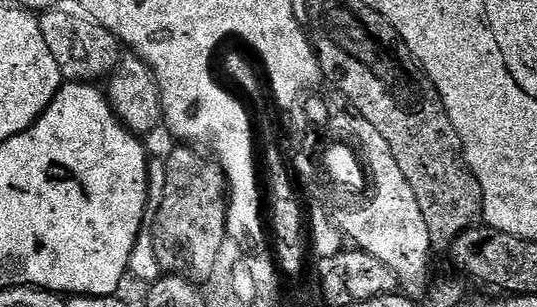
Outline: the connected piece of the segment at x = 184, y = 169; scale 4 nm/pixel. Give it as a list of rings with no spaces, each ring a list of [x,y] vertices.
[[[178,145],[170,156],[165,156],[167,180],[163,197],[156,204],[158,212],[152,215],[152,232],[156,258],[163,272],[184,275],[195,281],[207,281],[212,277],[220,245],[228,238],[228,184],[221,163],[213,158],[205,159],[198,151],[201,150],[190,145]]]

